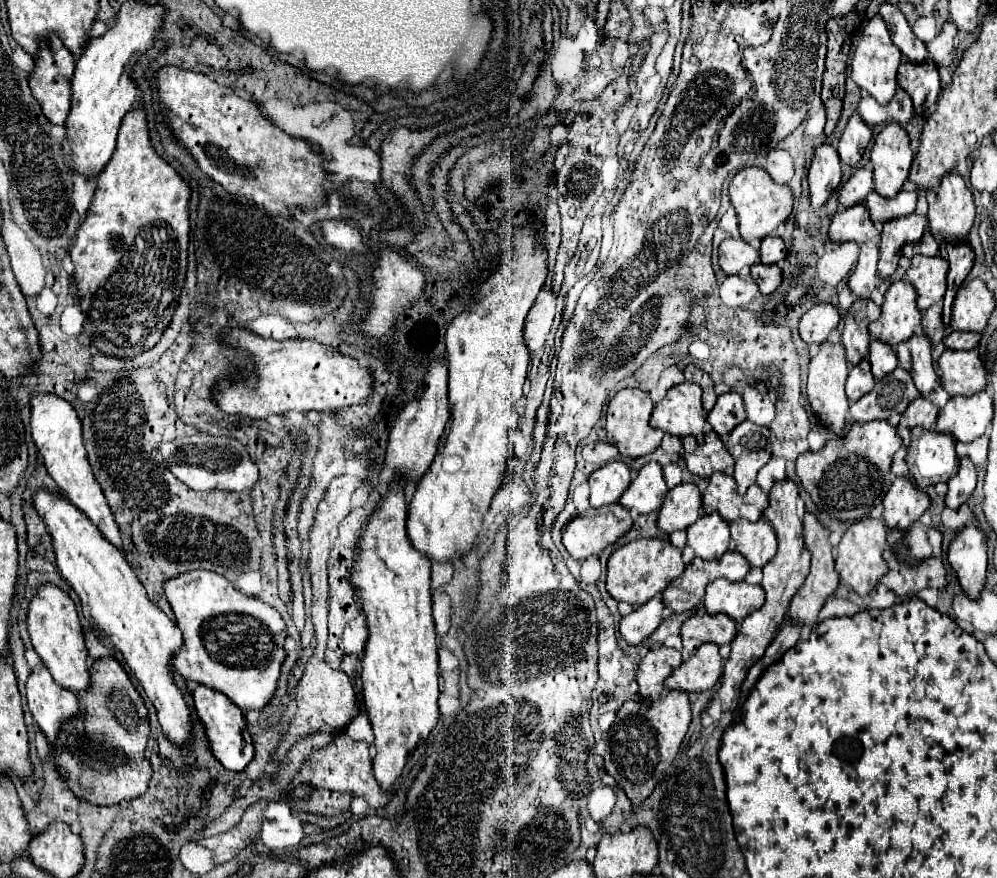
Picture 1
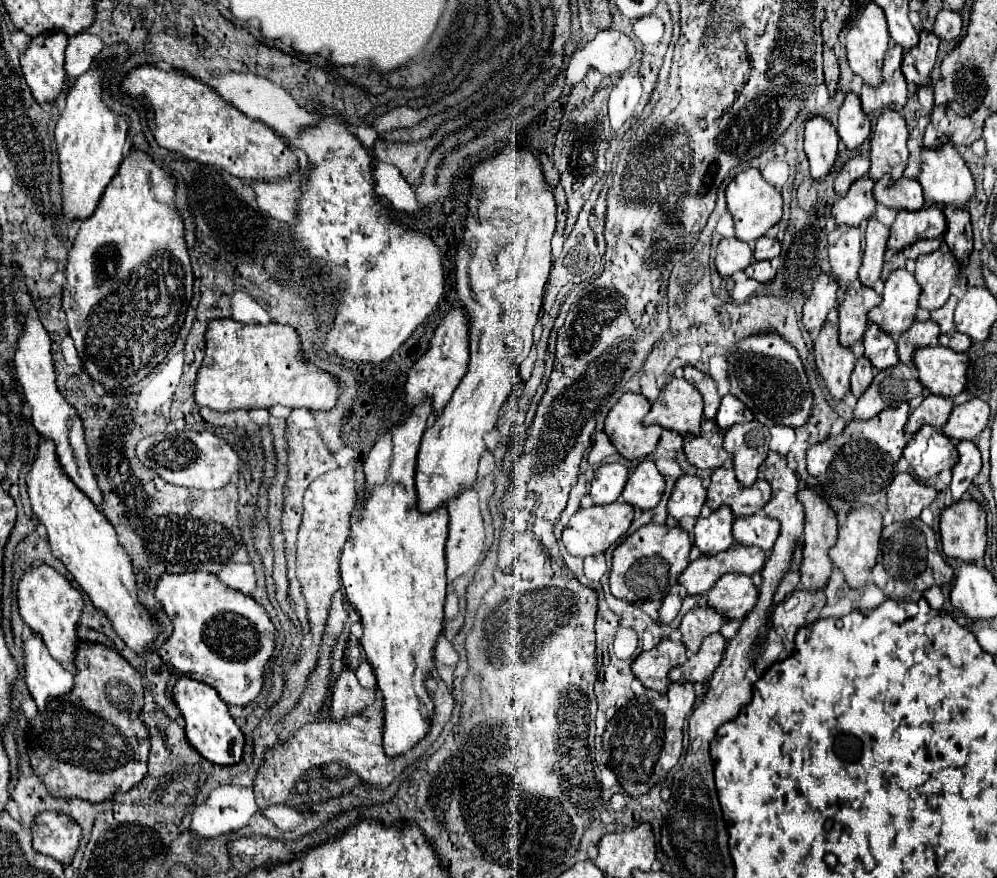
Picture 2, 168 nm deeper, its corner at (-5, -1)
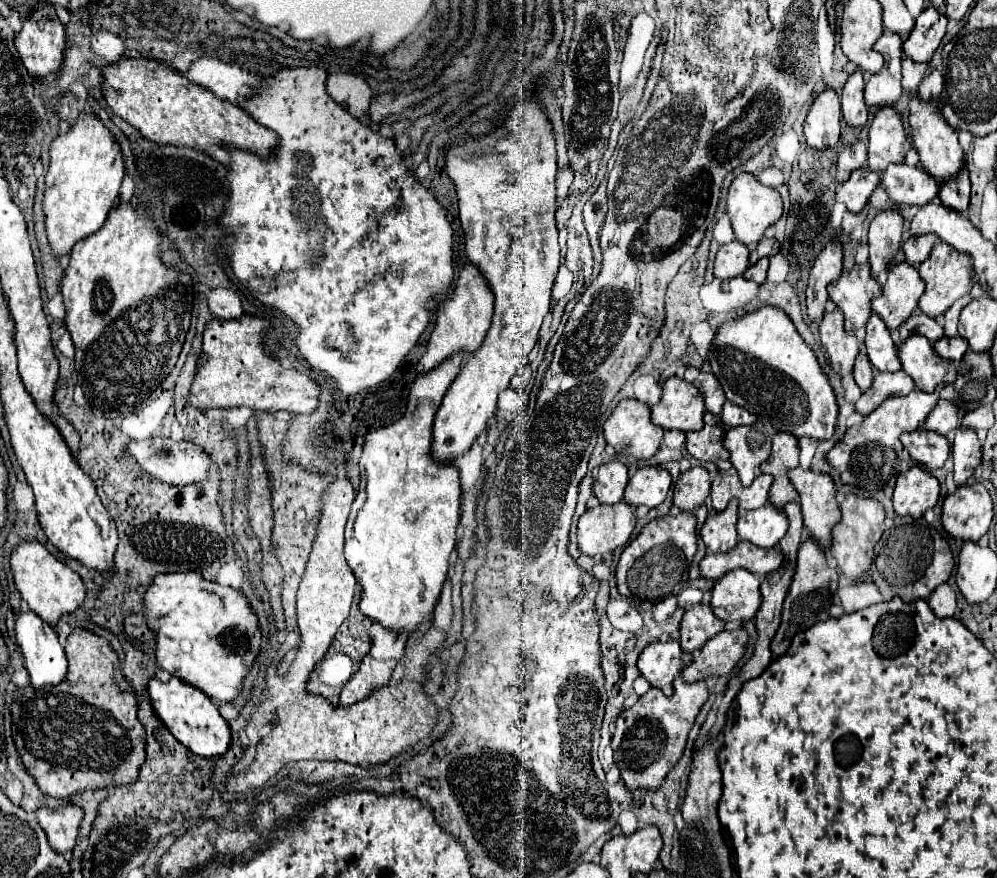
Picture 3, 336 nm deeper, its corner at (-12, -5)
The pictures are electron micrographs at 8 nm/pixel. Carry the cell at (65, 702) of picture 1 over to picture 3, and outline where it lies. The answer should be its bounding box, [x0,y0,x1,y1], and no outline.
[15,612,67,688]

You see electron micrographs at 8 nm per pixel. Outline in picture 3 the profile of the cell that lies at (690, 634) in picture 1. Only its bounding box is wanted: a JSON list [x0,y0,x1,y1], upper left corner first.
[681,604,725,654]

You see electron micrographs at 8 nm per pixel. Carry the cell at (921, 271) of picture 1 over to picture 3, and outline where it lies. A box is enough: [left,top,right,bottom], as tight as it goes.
[919,242,973,318]

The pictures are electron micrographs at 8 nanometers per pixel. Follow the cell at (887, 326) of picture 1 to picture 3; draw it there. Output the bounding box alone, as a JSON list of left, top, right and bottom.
[873,262,925,330]

